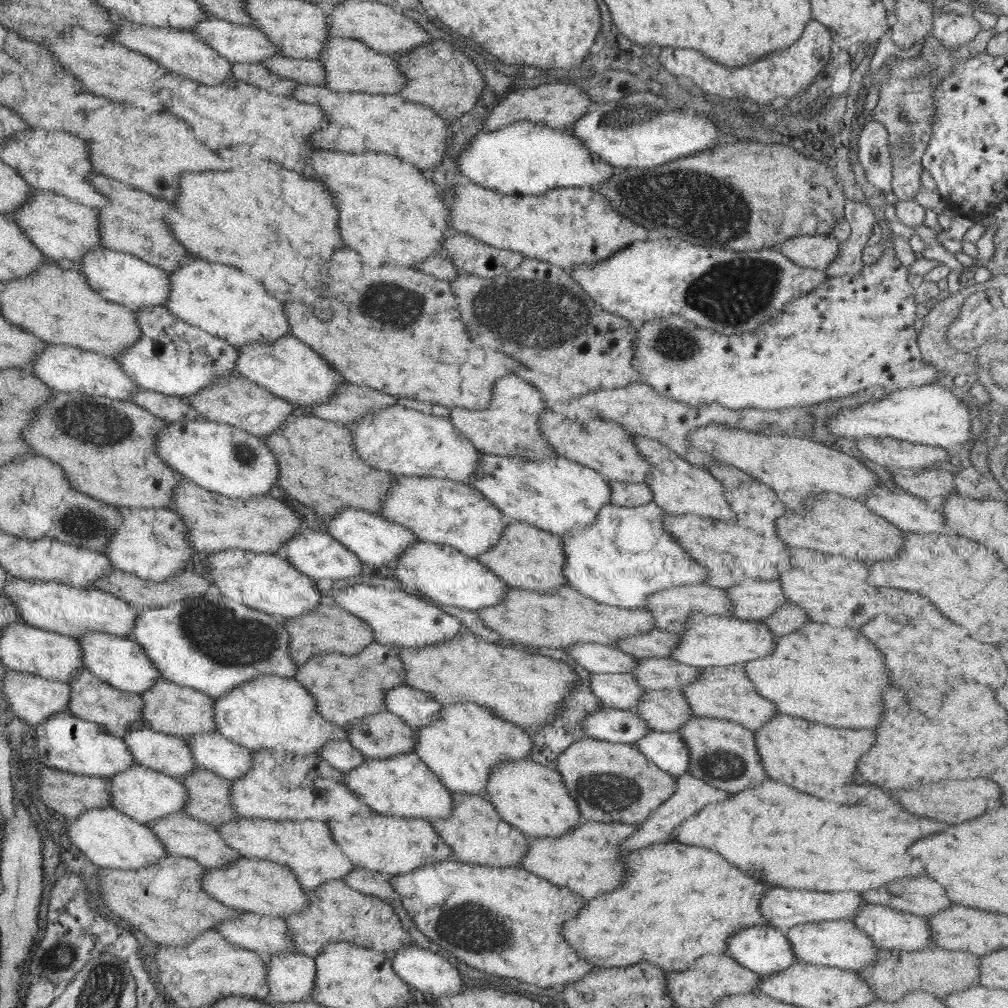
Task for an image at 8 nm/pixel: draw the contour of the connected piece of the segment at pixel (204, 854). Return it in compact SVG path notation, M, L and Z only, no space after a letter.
M182 811L159 818L159 820L146 824L146 826L155 831L157 837L167 848L168 854L195 859L197 863L208 869L224 868L227 864L232 864L235 860L244 857L240 852L236 852L228 846L227 839L220 834L217 827L188 816Z

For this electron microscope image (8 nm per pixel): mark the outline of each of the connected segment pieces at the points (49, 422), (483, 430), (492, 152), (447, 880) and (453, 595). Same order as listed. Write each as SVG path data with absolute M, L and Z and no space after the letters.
M54 391L40 410L37 406L35 418L23 430L23 437L31 446L32 454L48 456L52 462L63 467L77 491L116 507L158 509L176 504L176 488L186 480L184 475L163 461L156 448L157 436L167 425L166 419L130 401L88 396L79 392Z
M504 376L494 383L489 408L484 410L450 408L450 422L463 432L464 436L471 439L481 452L544 460L547 456L558 455L553 446L546 441L537 423L545 409L548 408L544 405L542 394L534 386L518 376Z
M528 121L487 133L480 130L473 143L458 156L463 181L505 195L538 195L563 187L596 188L608 180L616 168L608 166L602 158L596 158L596 154L590 154L587 146L568 130Z
M451 857L406 874L397 874L390 877L389 881L402 898L402 904L418 930L482 974L488 972L494 976L516 978L540 988L554 988L578 982L594 970L592 964L586 964L583 958L578 958L578 954L570 950L562 934L564 922L572 920L578 910L582 910L584 898L580 898L573 890L556 886L520 866L482 866L460 862Z
M415 542L384 574L396 578L410 588L420 590L434 602L473 612L502 603L508 591L506 582L496 578L480 561L470 558L452 546L432 542Z

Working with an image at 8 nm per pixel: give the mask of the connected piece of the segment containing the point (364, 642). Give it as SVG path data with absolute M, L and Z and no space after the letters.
M320 604L314 611L302 617L283 618L284 630L290 636L291 657L298 664L304 664L312 656L321 652L334 652L344 655L358 654L368 648L375 641L375 632L363 619L348 614L338 605Z

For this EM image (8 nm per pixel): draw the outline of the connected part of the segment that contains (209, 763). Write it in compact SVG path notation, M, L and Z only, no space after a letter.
M218 732L191 734L186 738L196 762L215 775L236 780L255 764L252 751Z

